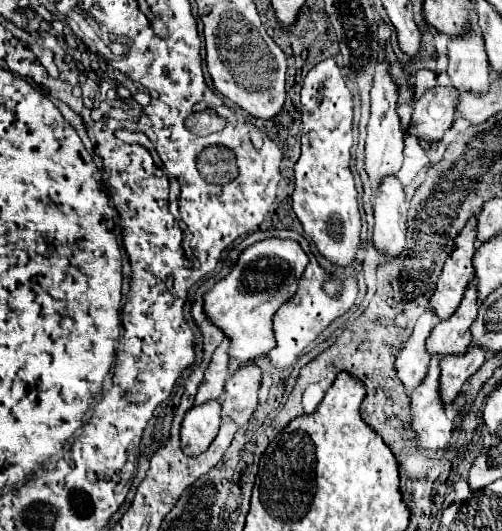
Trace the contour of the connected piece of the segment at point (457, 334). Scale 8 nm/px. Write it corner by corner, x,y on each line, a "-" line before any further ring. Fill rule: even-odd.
475,281
469,283
465,289
465,295
457,307
457,311
445,319
439,321
429,339
427,339
427,351
431,355
463,355
471,343
469,327
477,319
479,303
477,303
477,285

